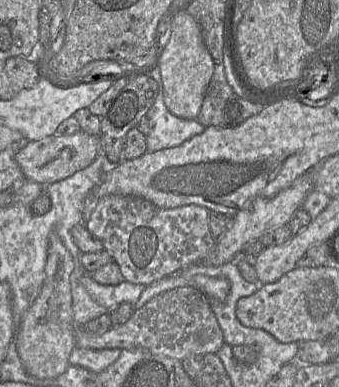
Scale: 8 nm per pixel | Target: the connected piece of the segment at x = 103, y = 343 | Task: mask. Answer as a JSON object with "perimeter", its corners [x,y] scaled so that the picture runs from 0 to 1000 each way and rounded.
{"perimeter":[[[537,739],[466,760],[425,791],[398,798],[383,824],[330,842],[304,863],[221,848],[221,894],[254,902],[416,899],[445,917],[537,930],[569,915],[637,915],[661,891],[658,858],[611,767],[572,742]]]}

